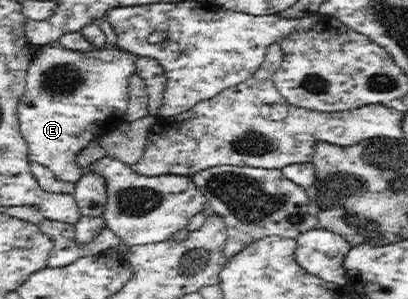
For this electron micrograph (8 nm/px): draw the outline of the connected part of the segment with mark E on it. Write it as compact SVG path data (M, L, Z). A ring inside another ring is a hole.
M56 43L37 46L33 55L27 69L25 92L18 105L20 132L28 143L28 158L48 167L57 179L76 183L84 173L76 162L80 151L94 139L117 130L126 121L129 78L136 73L138 56L116 46L83 52L63 48Z

